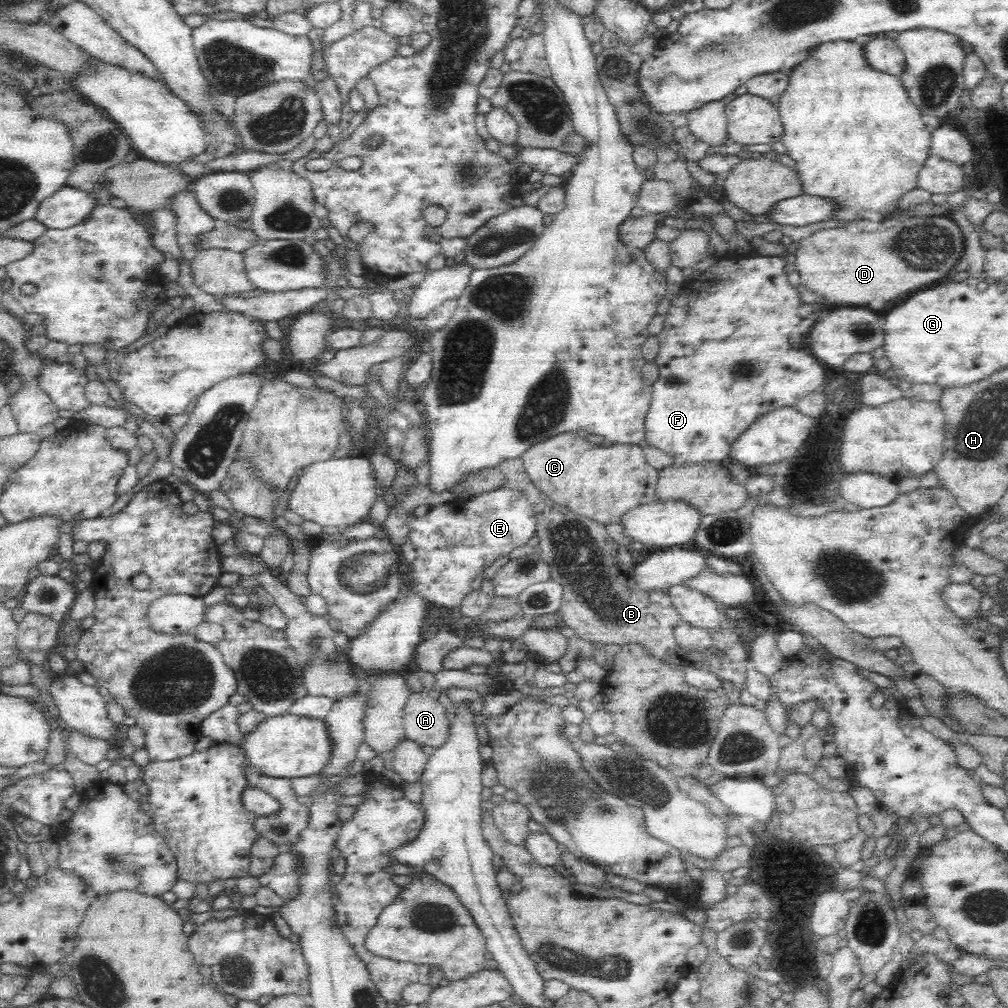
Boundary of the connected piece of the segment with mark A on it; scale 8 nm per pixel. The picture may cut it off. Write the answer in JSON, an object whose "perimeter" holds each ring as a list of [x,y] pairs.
{"perimeter":[[[410,692],[404,706],[405,738],[420,746],[441,747],[449,737],[448,713],[427,692]]]}

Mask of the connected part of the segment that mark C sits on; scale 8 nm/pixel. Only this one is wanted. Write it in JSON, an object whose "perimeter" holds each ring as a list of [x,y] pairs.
{"perimeter":[[[563,432],[533,444],[519,457],[527,477],[548,498],[556,504],[568,507],[572,512],[591,518],[604,526],[618,524],[626,512],[656,500],[655,488],[660,471],[646,462],[644,451],[639,444],[614,443],[612,446],[602,446],[601,444],[594,446],[588,440],[580,438],[577,432]]]}

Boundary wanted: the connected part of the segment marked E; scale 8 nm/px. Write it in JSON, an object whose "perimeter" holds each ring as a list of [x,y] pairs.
{"perimeter":[[[506,484],[465,500],[437,504],[424,516],[418,517],[412,512],[407,516],[407,525],[409,542],[416,550],[411,571],[418,593],[422,594],[426,601],[437,604],[438,607],[460,610],[464,598],[470,593],[473,580],[482,574],[485,568],[492,566],[498,558],[508,556],[512,550],[534,543],[537,522],[529,500],[517,487]]]}

